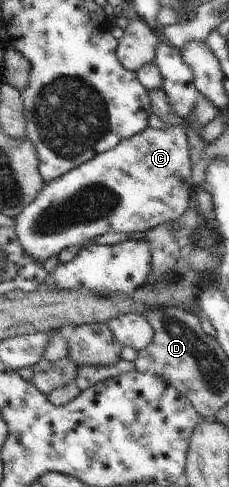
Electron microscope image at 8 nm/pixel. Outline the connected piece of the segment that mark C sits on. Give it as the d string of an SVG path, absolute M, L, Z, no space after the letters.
M167 125L165 129L147 126L143 131L118 143L113 149L92 157L89 161L82 163L79 167L58 177L55 181L46 184L41 190L41 193L39 193L39 195L35 197L35 199L16 217L16 234L18 235L19 243L23 246L24 253L43 266L43 263L45 263L47 259L57 257L66 247L71 247L71 245L86 246L89 241L93 241L95 237L99 237L99 235L103 235L104 233L109 233L111 231L113 233L138 235L139 233L145 233L147 230L153 229L162 223L175 221L180 218L187 211L189 195L191 195L193 190L191 181L189 181L189 179L191 179L191 161L189 160L190 142L187 137L187 132L185 132L185 128L185 126L173 125Z

